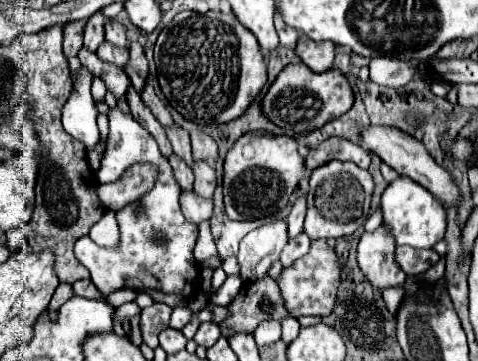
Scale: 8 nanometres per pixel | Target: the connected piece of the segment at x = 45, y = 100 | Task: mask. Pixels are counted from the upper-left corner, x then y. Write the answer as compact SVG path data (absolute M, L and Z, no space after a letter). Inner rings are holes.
M53 24L51 28L45 28L43 32L35 34L21 34L17 38L25 52L25 88L29 82L29 100L35 120L35 130L41 136L43 142L43 156L39 164L39 176L35 186L35 212L33 218L23 224L23 234L27 238L27 244L31 244L33 250L51 248L57 254L55 272L61 282L73 284L75 280L89 278L87 268L75 260L73 244L85 236L91 228L91 224L99 222L105 214L105 208L97 196L97 176L89 168L85 158L85 146L75 140L71 134L67 134L61 126L61 108L65 100L71 94L71 74L67 58L63 56L61 42L63 42L63 26ZM77 210L77 220L75 220Z

